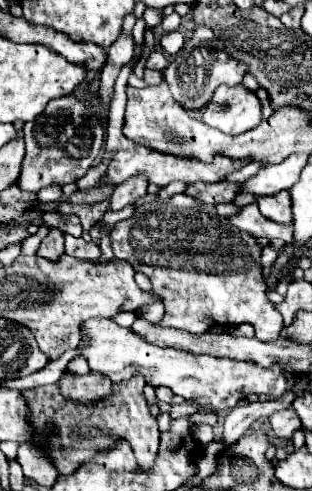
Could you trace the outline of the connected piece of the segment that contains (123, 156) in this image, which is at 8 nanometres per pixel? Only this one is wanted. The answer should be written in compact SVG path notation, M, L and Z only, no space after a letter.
M130 61L128 65L122 67L118 79L116 79L116 85L114 85L114 95L112 95L112 109L110 109L110 117L108 117L108 127L106 127L106 145L114 145L114 159L110 161L108 169L106 169L106 175L104 175L104 183L110 183L110 185L120 185L124 183L126 179L130 177L136 177L136 175L146 175L146 179L150 183L156 183L158 187L164 187L172 181L182 181L182 183L198 183L198 181L204 181L204 183L216 183L216 181L222 181L224 175L232 173L232 171L238 171L240 165L236 165L236 161L228 159L228 157L216 157L216 161L204 165L200 161L192 161L192 159L176 159L176 157L168 157L164 153L152 153L150 149L144 149L140 145L134 145L132 141L128 141L124 135L122 135L122 123L124 123L124 109L126 109L126 87L128 87L128 75L130 75L130 67L134 65L134 61Z

